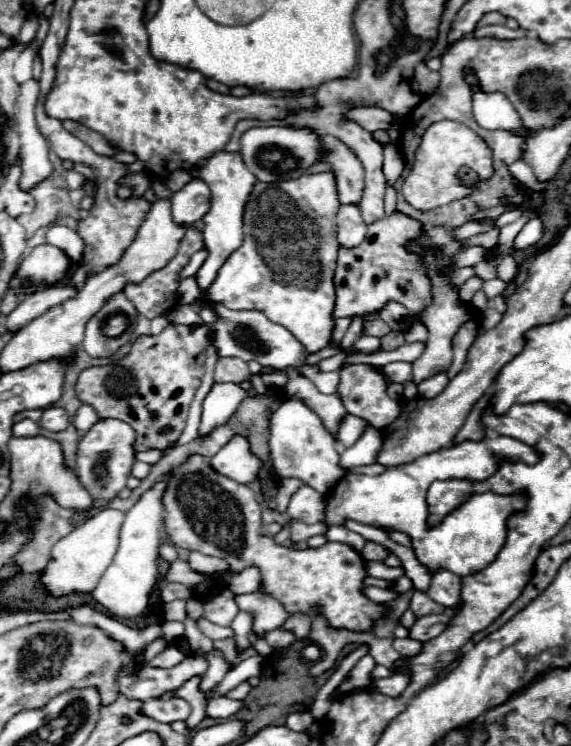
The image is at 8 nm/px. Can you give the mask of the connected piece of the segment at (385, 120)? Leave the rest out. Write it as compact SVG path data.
M365 106L365 108L353 108L347 114L355 122L359 122L365 130L377 132L377 130L389 130L391 124L395 122L395 116L387 110L375 108L375 106Z

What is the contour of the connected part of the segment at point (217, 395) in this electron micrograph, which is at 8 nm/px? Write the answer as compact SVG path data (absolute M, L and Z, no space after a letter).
M213 384L203 400L199 434L209 434L211 430L223 426L243 398L247 398L247 392L237 384Z

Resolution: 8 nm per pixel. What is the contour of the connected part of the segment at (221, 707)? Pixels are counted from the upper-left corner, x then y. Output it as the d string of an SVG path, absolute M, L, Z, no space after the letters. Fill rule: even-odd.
M219 696L219 698L211 698L207 704L207 716L211 718L231 718L233 714L237 714L243 708L243 700L233 700L227 696Z

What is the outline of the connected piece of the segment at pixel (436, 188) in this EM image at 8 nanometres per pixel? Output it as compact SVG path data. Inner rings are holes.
M442 120L431 124L423 134L421 146L415 156L415 164L409 176L403 180L403 196L417 210L433 210L437 206L449 204L463 196L469 196L475 188L465 184L459 172L465 172L467 178L477 176L481 184L493 178L492 150L476 133L463 123L454 120Z

